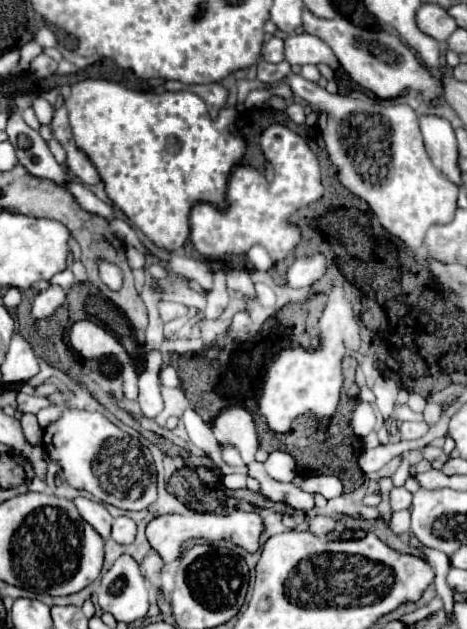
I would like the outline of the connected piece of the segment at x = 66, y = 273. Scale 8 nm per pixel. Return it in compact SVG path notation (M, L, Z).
M69 256L69 260L67 260L67 270L63 270L63 272L57 274L57 276L53 276L53 278L51 278L51 284L57 284L57 286L61 286L63 290L69 290L69 288L75 284L75 278L73 278L73 272L71 272L71 264L73 264L73 258Z

